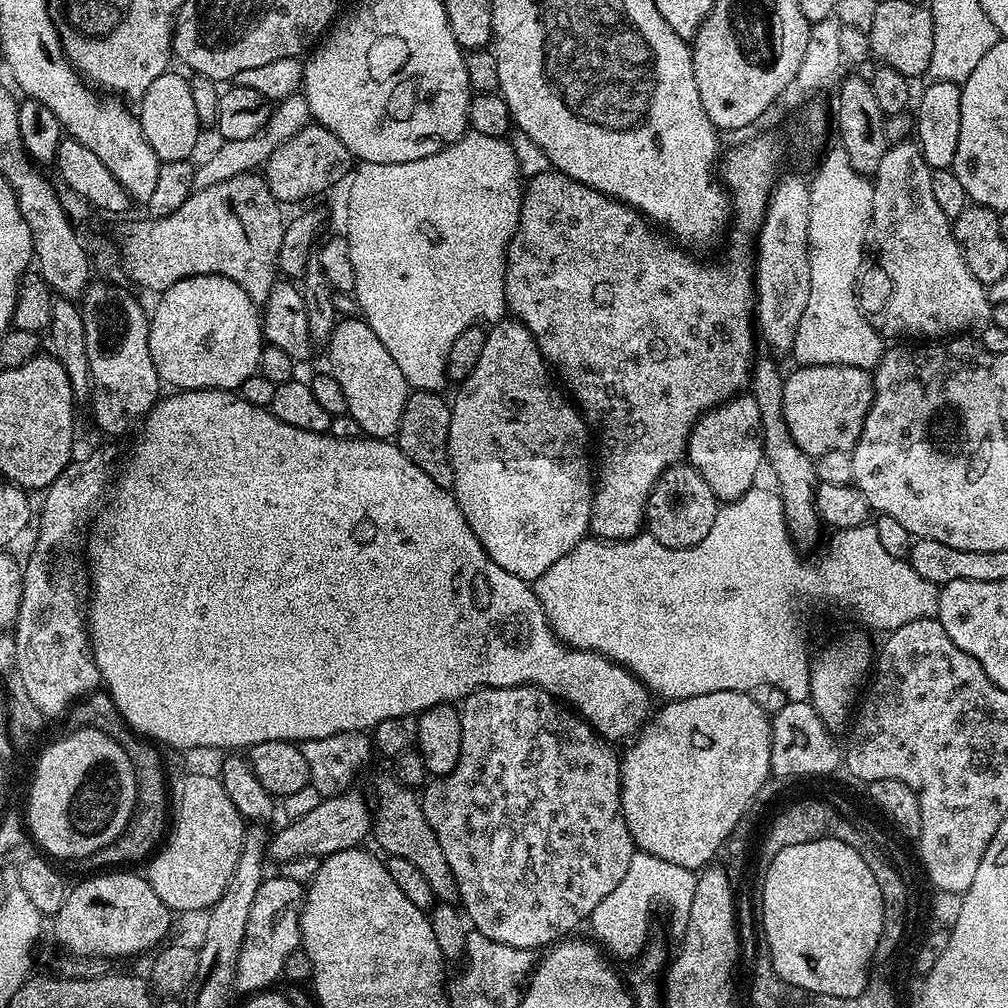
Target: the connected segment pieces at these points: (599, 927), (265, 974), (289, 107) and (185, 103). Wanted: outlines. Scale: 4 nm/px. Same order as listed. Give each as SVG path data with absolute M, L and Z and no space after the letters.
M636 850L630 859L627 871L620 883L596 905L588 924L592 926L591 935L615 958L637 957L647 945L646 936L650 928L650 912L654 904L660 904L670 912L670 926L676 934L682 934L689 921L691 899L697 885L697 873L688 867L677 866L665 859L655 858L652 854Z
M283 874L269 875L254 894L254 906L250 906L250 922L236 963L235 991L259 994L271 989L277 979L283 977L286 958L300 948L300 909L304 907L306 888L303 883Z
M297 94L279 101L273 107L272 114L261 131L244 140L223 141L220 144L221 147L202 166L199 165L196 168L195 189L205 189L206 186L212 186L215 182L225 181L228 178L236 177L238 174L255 171L263 167L270 154L282 142L288 141L311 120L310 106L303 94Z
M169 70L154 78L150 90L138 102L138 119L150 150L161 162L178 162L187 160L193 154L196 143L200 140L202 125L194 111L194 98L190 95L189 77L179 76L175 70Z

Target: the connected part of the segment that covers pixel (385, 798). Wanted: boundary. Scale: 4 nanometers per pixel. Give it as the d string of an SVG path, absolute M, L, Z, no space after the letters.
M384 774L376 784L376 804L374 800L371 835L374 840L376 836L376 844L381 848L379 849L381 853L406 858L414 866L418 866L426 882L430 882L430 890L437 901L452 902L457 899L454 872L450 870L438 838L435 837L434 830L426 820L421 797L413 789L403 788L388 774Z

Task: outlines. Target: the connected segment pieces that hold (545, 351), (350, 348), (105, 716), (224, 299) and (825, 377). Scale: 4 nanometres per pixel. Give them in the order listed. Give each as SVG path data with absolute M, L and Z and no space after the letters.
M547 170L547 171L545 171L545 172L542 172L542 173L540 173L540 174L538 174L538 175L537 175L537 176L535 176L535 177L533 177L533 178L532 178L532 179L529 179L529 180L528 180L528 181L527 181L527 184L526 184L526 187L525 187L525 188L524 188L524 189L523 189L523 192L522 192L522 199L521 199L521 202L520 202L520 217L519 217L519 218L518 218L518 226L517 226L517 227L516 227L516 233L515 233L515 234L514 234L514 238L513 238L513 239L512 239L512 241L511 241L511 242L510 242L510 243L508 243L508 257L507 257L507 258L506 258L506 278L505 278L505 279L504 279L504 302L505 302L505 305L506 305L506 308L507 308L507 311L508 311L508 312L509 312L509 313L511 313L511 315L512 315L512 316L513 316L513 317L515 317L515 319L517 319L517 320L519 320L519 321L520 321L520 323L522 323L522 324L524 324L524 325L525 325L525 326L526 326L526 330L528 330L528 331L529 331L529 332L530 332L530 334L531 334L531 335L532 335L532 337L533 337L533 338L534 338L534 339L536 339L536 346L537 346L537 348L539 348L539 350L540 350L540 353L542 353L542 355L543 355L543 356L544 356L544 359L545 359L545 360L547 360L547 361L548 361L548 363L549 363L549 365L551 365L551 367L552 367L552 368L553 368L553 369L554 369L554 372L555 372L555 375L556 375L556 376L557 376L557 377L559 377L559 379L560 379L560 380L561 380L561 381L562 381L562 384L563 384L563 380L562 380L562 379L564 379L564 384L565 384L565 385L564 385L564 384L563 384L563 387L564 387L564 388L565 388L565 389L567 389L567 391L568 391L568 392L569 392L569 393L570 393L570 396L571 396L571 399L572 399L572 400L573 400L573 401L575 401L575 403L576 403L576 404L577 404L577 405L578 405L578 407L579 407L579 409L580 409L580 414L581 414L581 416L583 416L583 418L584 418L584 423L585 423L585 424L587 424L587 425L588 425L588 427L589 427L589 429L591 429L591 431L592 431L592 432L593 432L593 433L594 433L594 440L595 440L595 443L596 443L596 440L597 440L597 442L598 442L598 443L600 443L600 464L599 464L599 460L598 460L598 467L597 467L597 468L596 468L596 469L595 469L595 472L594 472L594 491L593 491L593 493L592 493L592 523L591 523L591 525L590 525L590 532L591 532L591 535L592 535L592 536L593 536L593 537L596 537L596 538L599 538L599 539L601 539L601 540L628 540L628 539L630 539L630 538L631 538L631 536L638 536L638 535L641 535L641 532L642 532L642 529L643 529L643 528L644 528L644 527L645 527L645 522L644 522L644 511L645 511L645 510L646 510L646 502L647 502L647 501L648 501L648 495L649 495L649 494L650 494L650 490L651 490L651 489L652 489L652 487L653 487L653 486L654 486L654 482L658 482L658 478L659 478L659 477L660 477L660 475L661 475L661 474L662 474L662 473L664 473L664 471L666 471L666 470L667 470L667 469L668 469L668 468L669 468L669 467L670 467L670 466L674 466L674 465L675 465L675 464L679 464L679 463L681 463L681 461L683 461L683 460L684 460L684 459L685 459L685 456L686 456L686 453L687 453L687 450L688 450L688 439L689 439L689 438L690 438L690 434L691 434L691 433L692 433L692 426L693 426L693 424L695 424L695 423L696 423L696 421L697 421L697 420L699 420L699 419L700 419L700 417L701 417L701 416L703 416L703 415L704 415L704 413L706 413L706 412L709 412L709 411L710 411L710 409L712 409L712 408L715 408L715 407L716 407L716 405L717 405L717 404L723 404L723 403L724 403L724 401L726 401L726 400L730 400L730 399L732 399L732 397L733 397L733 396L738 396L738 395L741 395L741 393L743 393L743 392L744 392L744 391L745 391L745 389L747 389L747 388L748 388L748 387L749 387L749 384L750 384L750 381L751 381L751 379L752 379L752 366L753 366L753 363L754 363L754 355L753 355L753 356L752 356L752 332L753 332L753 336L754 336L754 272L753 272L753 269L752 269L752 268L751 268L751 267L750 267L750 264L749 264L749 261L748 261L748 264L747 264L747 262L746 262L746 261L744 261L744 260L743 260L743 258L742 258L742 257L740 257L740 256L736 256L736 257L734 257L734 258L733 258L733 260L728 260L728 261L726 261L726 262L725 262L725 264L699 264L699 262L698 262L698 261L696 261L696 260L695 260L695 258L694 258L694 257L692 257L692 256L695 256L695 255L692 255L692 254L689 254L689 253L688 253L688 252L687 252L687 251L685 251L685 249L684 249L684 248L683 248L683 247L680 247L680 246L677 246L677 245L676 245L676 244L675 244L675 243L673 243L673 241L672 241L672 240L671 240L671 239L669 239L669 237L668 237L668 236L667 236L667 235L665 235L665 233L664 233L664 232L663 232L663 231L660 231L660 230L657 230L657 229L656 229L656 228L655 228L655 227L653 227L653 225L652 225L652 224L651 224L651 223L650 223L650 221L649 221L649 219L648 219L648 217L647 217L647 216L644 216L644 215L642 215L642 214L641 214L641 213L640 213L640 212L638 212L638 211L636 211L636 209L634 209L634 208L632 208L632 207L631 207L631 206L630 206L630 205L628 205L628 204L624 204L624 203L622 203L622 202L621 202L621 200L613 200L613 199L612 199L612 197L611 197L611 196L603 196L603 194L602 194L602 193L601 193L601 192L599 192L599 191L598 191L598 190L594 190L594 189L593 189L593 188L591 188L591 187L590 187L590 186L586 186L586 185L585 185L585 184L583 184L583 183L582 183L582 182L578 182L578 181L577 181L577 180L575 180L575 179L574 179L574 178L570 178L570 177L569 177L569 176L567 176L567 175L566 175L566 174L562 174L562 173L561 173L561 172L557 172L557 171L555 171L555 170Z
M344 318L337 323L326 345L327 367L332 377L342 386L348 415L358 422L361 433L374 440L391 441L402 422L402 410L406 406L410 389L402 370L390 358L390 350L378 342L378 334L362 318Z
M106 690L90 692L81 700L76 701L68 709L66 720L72 723L73 729L93 728L110 734L110 738L114 738L114 742L118 742L122 746L122 750L126 750L136 779L136 807L131 820L122 830L122 834L118 834L118 838L114 838L114 842L102 846L102 850L94 850L94 854L84 857L83 867L92 868L88 870L116 870L121 866L136 866L132 864L138 863L139 860L147 861L157 851L158 845L165 839L170 828L168 780L164 777L164 760L160 757L161 749L155 743L149 742L141 736L140 733L135 732L124 721L124 716L118 710L114 698Z
M191 276L185 280L174 282L174 286L170 286L165 292L159 293L156 309L151 309L150 319L148 322L148 341L150 342L150 358L154 362L154 370L158 370L161 385L167 386L172 390L187 390L190 388L227 388L229 390L239 390L242 382L246 382L246 378L257 375L258 358L260 352L264 349L264 329L262 327L261 309L252 301L250 294L246 294L246 290L242 290L242 286L238 286L238 282L230 282L230 278L222 278L221 276Z
M805 364L787 373L784 381L784 421L788 427L787 439L792 439L808 458L819 458L830 450L847 452L858 442L866 414L872 405L872 377L869 369L842 366L841 364Z

